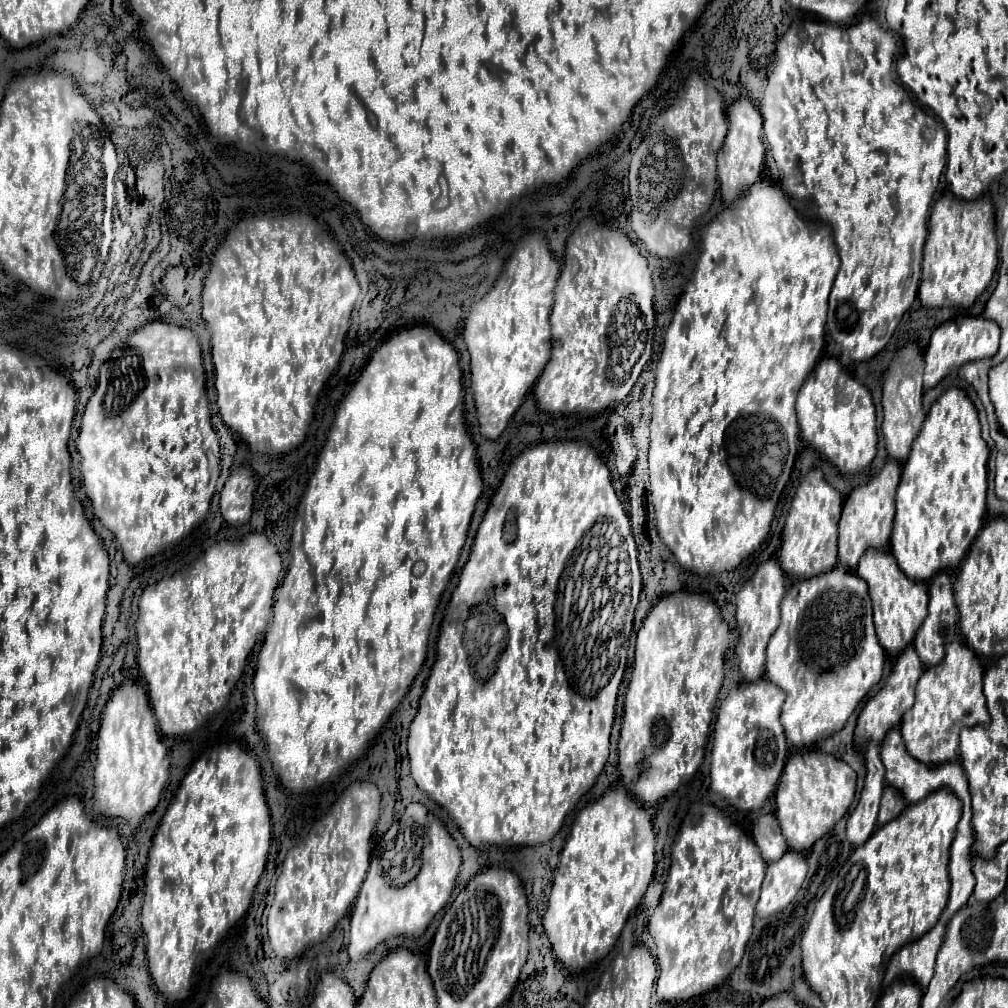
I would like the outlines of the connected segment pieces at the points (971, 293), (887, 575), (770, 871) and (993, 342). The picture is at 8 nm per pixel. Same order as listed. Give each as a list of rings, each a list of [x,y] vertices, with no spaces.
[[[941,197],[929,219],[929,237],[921,263],[919,299],[923,307],[971,307],[989,287],[997,269],[997,237],[991,201]]]
[[[867,551],[861,557],[861,563],[857,567],[857,575],[869,585],[869,597],[873,601],[873,615],[875,615],[875,629],[881,647],[887,651],[887,655],[897,657],[903,649],[907,649],[917,629],[921,627],[923,619],[927,617],[927,585],[915,585],[905,573],[895,565],[895,557],[889,555],[889,551]]]
[[[785,853],[779,861],[767,865],[763,891],[757,901],[757,915],[771,917],[781,913],[797,895],[807,875],[805,857],[799,853]]]
[[[965,317],[951,319],[935,329],[931,335],[931,343],[925,351],[925,373],[923,373],[923,389],[933,389],[941,379],[949,375],[949,371],[963,367],[971,361],[981,361],[993,357],[999,351],[999,327],[993,321],[985,321],[983,317]]]

